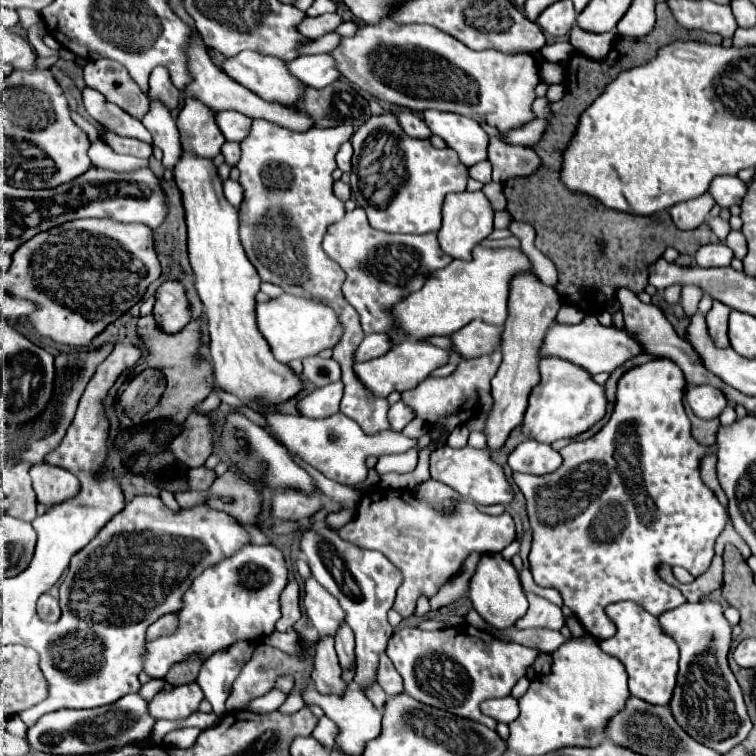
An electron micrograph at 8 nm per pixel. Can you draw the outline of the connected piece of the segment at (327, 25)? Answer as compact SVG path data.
M323 14L317 18L307 18L303 20L303 24L299 26L299 32L303 32L307 38L319 38L323 34L335 32L335 28L343 22L343 18L339 14Z

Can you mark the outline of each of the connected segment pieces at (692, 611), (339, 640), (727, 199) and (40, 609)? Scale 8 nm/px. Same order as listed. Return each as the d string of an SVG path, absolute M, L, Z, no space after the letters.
M701 600L695 604L685 602L679 608L665 612L659 622L681 648L681 662L677 672L679 688L675 688L669 702L673 718L699 744L705 744L719 754L729 752L747 738L751 720L743 704L743 692L727 664L731 626L723 616L721 604L715 600Z
M343 624L343 628L339 628L339 632L335 634L335 650L339 656L339 664L343 670L351 670L355 666L355 642L353 642L353 632L347 624Z
M717 176L711 182L709 192L721 208L731 208L733 204L739 204L747 194L747 182L739 180L737 176Z
M43 594L39 600L37 600L37 614L41 620L47 620L47 622L53 622L61 616L61 610L59 610L59 602L49 596L49 594Z

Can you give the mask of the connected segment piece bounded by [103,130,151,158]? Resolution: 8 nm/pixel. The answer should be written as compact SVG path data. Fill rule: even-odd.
M105 130L103 140L117 152L117 154L133 154L133 156L141 156L141 158L149 158L151 156L151 146L145 142L139 142L135 138L125 138L119 136L111 130Z

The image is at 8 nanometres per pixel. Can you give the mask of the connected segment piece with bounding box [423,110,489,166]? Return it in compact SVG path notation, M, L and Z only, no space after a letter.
M423 112L429 130L441 136L449 148L455 148L463 164L475 166L487 158L489 136L479 122L453 112Z

